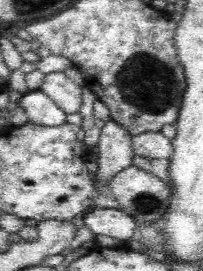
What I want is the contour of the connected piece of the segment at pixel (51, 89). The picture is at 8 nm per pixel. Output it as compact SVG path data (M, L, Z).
M64 72L48 73L39 88L66 114L77 114L83 105L83 87L76 85Z

